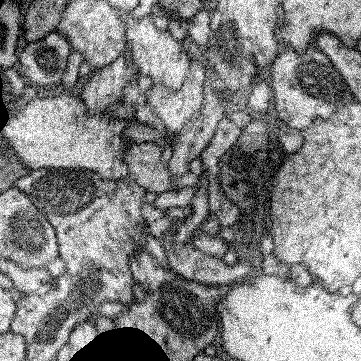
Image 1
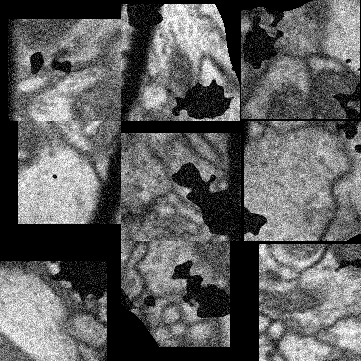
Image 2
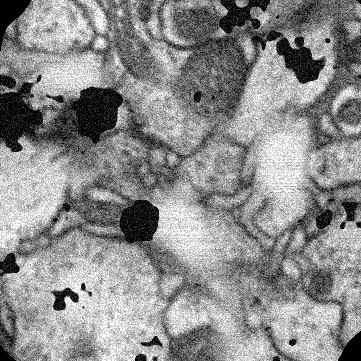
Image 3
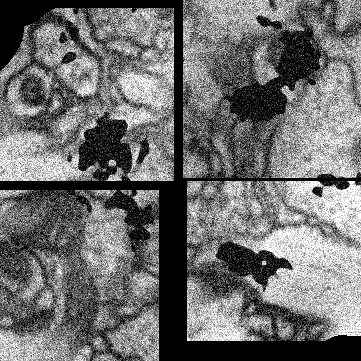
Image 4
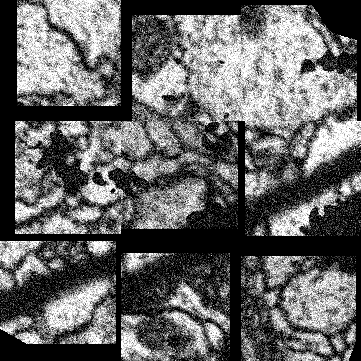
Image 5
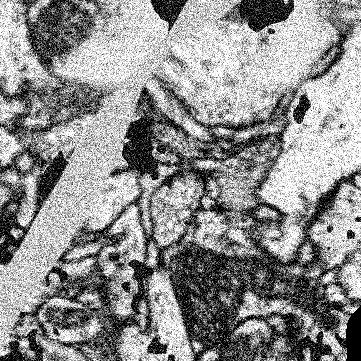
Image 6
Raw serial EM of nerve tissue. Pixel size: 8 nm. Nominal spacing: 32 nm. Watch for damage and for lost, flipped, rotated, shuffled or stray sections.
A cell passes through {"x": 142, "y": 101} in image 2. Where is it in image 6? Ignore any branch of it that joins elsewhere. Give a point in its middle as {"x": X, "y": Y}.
{"x": 6, "y": 145}

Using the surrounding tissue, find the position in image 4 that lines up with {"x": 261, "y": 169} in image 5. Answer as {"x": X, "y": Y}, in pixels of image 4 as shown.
{"x": 251, "y": 193}

